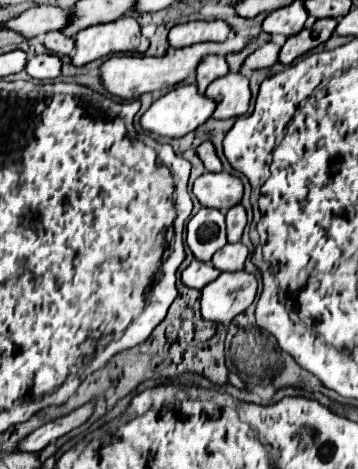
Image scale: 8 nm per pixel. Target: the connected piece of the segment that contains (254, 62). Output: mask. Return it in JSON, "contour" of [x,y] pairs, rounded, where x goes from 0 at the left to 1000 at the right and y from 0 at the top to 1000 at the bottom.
{"contour":[[[782,81],[782,90],[754,85],[754,90],[743,90],[737,98],[726,98],[721,107],[709,107],[709,111],[682,128],[676,141],[693,145],[693,149],[754,145],[754,141],[765,141],[765,136],[777,132],[777,111],[782,111],[782,102],[788,102],[788,81]]]}

